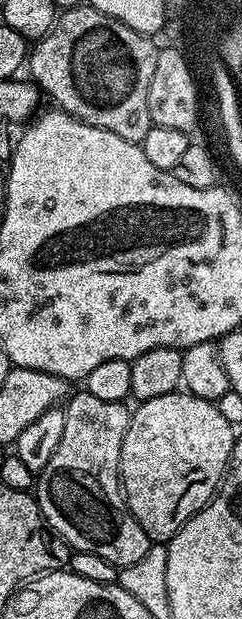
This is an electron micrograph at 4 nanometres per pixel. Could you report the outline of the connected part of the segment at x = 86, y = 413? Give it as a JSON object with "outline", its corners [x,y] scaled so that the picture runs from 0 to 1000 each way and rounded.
{"outline":[[[314,633],[260,659],[260,708],[211,746],[149,771],[145,806],[190,848],[302,892],[409,895],[496,921],[574,908],[624,877],[591,850],[533,829],[500,785],[500,722],[541,666],[504,649],[426,649],[372,633]]]}

